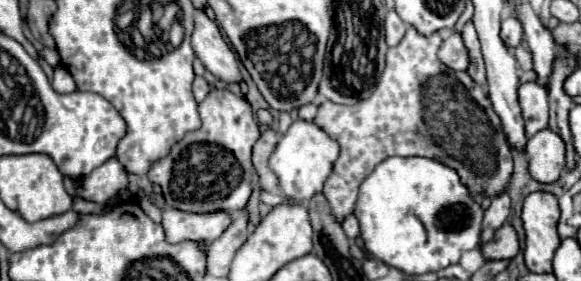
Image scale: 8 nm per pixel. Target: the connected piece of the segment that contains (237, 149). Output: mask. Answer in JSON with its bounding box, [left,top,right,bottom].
[148,89,260,215]

